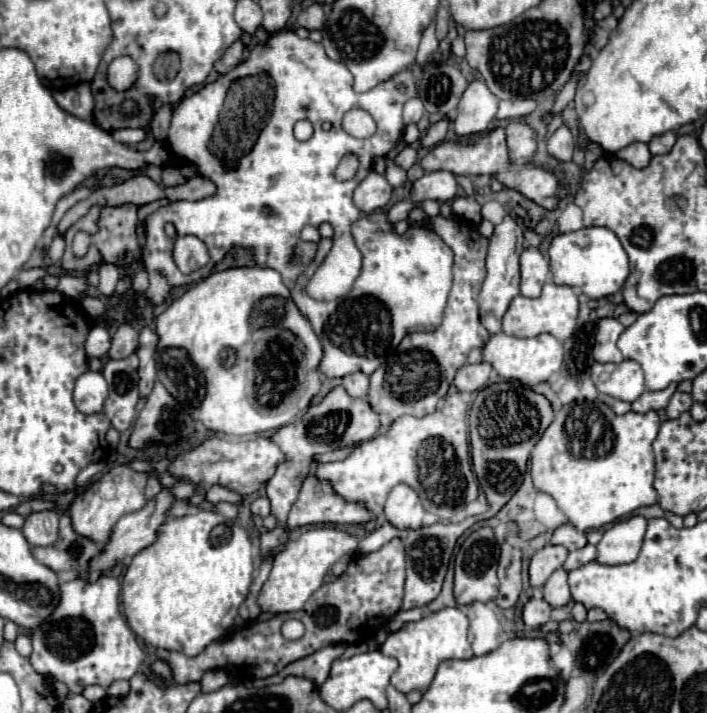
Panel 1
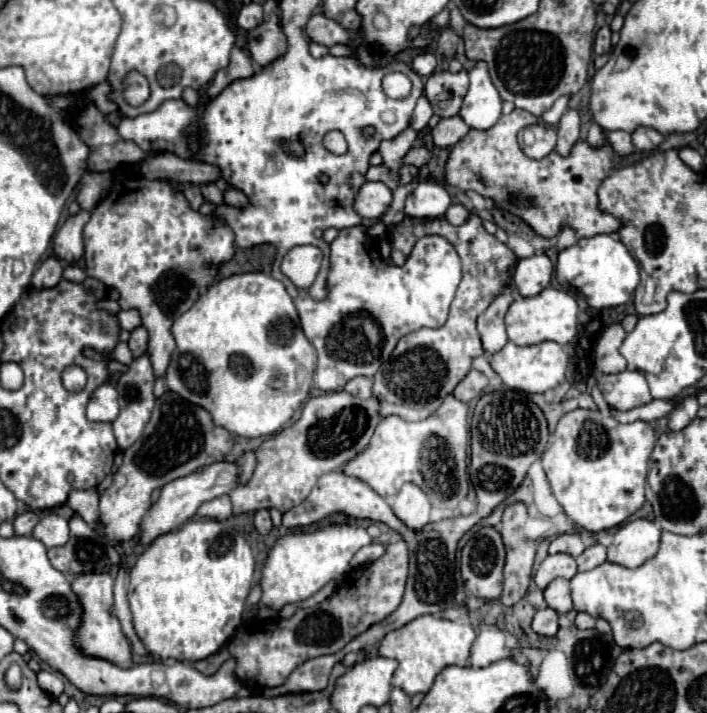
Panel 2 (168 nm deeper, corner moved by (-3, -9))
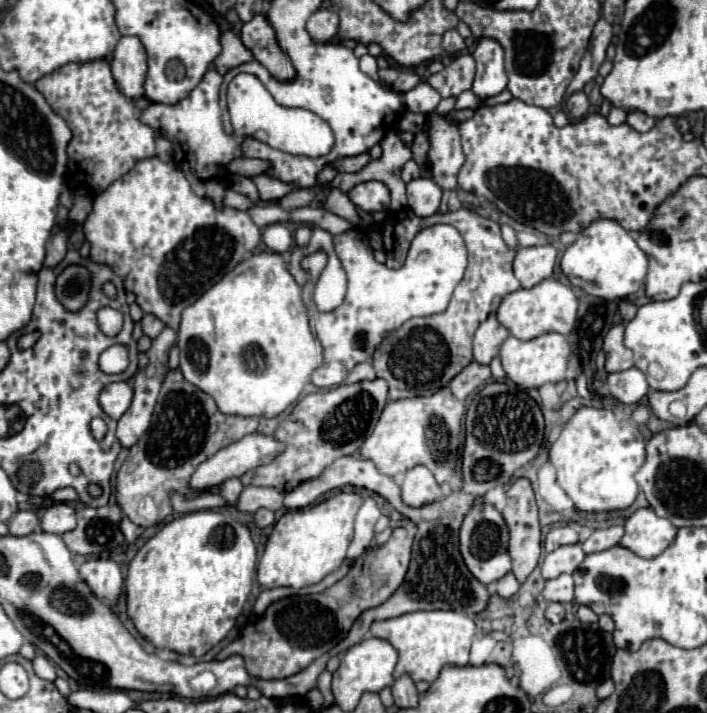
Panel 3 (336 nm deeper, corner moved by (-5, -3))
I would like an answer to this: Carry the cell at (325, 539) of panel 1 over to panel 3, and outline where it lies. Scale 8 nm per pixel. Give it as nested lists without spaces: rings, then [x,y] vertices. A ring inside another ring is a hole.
[[[339,492],[319,504],[287,510],[273,526],[267,540],[265,552],[257,566],[257,580],[263,588],[291,586],[305,588],[321,582],[327,574],[337,570],[347,554],[349,542],[353,538],[353,522],[357,510],[363,504],[363,496],[357,492]]]

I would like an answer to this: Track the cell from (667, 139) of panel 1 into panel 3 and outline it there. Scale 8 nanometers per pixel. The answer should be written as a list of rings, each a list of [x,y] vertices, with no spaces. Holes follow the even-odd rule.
[[[635,110],[635,112],[627,112],[627,124],[633,126],[637,132],[647,132],[655,126],[655,118],[647,116],[645,112]]]

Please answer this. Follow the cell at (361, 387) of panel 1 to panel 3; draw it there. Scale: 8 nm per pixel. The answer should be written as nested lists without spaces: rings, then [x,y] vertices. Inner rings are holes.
[[[361,362],[359,366],[355,366],[351,370],[351,374],[347,374],[345,382],[355,384],[355,382],[361,382],[361,380],[373,380],[373,378],[375,378],[375,370],[373,370],[371,362]]]

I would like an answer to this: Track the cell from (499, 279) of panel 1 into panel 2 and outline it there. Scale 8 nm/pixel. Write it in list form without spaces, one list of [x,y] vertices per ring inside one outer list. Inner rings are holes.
[[[507,282],[503,286],[503,290],[493,298],[493,302],[489,304],[489,308],[477,318],[477,330],[481,334],[481,342],[485,352],[493,354],[497,350],[501,350],[507,344],[507,334],[505,334],[505,312],[509,310],[513,298],[513,282]]]

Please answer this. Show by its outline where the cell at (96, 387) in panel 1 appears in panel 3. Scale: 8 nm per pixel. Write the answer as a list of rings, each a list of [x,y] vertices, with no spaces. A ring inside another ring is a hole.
[[[127,382],[109,384],[109,386],[103,390],[101,398],[99,398],[103,412],[105,412],[107,416],[115,418],[115,420],[119,420],[119,418],[125,414],[125,410],[131,406],[131,400],[133,400],[133,388],[131,388],[131,384],[127,384]]]

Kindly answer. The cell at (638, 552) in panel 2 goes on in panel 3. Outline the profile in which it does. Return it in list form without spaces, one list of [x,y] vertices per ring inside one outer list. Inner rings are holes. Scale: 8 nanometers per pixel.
[[[639,508],[625,522],[621,546],[641,558],[655,558],[675,540],[675,534],[677,526],[671,526],[667,518],[659,518],[651,508]]]

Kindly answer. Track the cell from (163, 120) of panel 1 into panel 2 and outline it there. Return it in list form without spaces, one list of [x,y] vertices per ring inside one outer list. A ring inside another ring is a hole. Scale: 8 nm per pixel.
[[[233,48],[233,52],[231,52],[231,62],[229,62],[229,66],[227,68],[223,68],[221,72],[217,72],[217,76],[215,76],[211,82],[211,86],[205,90],[205,94],[208,99],[213,99],[225,88],[225,86],[229,86],[231,82],[235,82],[235,80],[239,80],[239,78],[249,78],[249,76],[253,76],[253,68],[251,68],[251,60],[249,60],[249,56],[241,50],[241,48]]]

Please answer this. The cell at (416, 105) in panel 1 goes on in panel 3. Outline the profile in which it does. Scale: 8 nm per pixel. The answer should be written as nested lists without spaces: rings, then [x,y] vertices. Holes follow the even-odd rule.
[[[419,82],[415,88],[407,90],[403,94],[403,104],[405,104],[405,110],[409,112],[419,112],[423,116],[431,114],[437,104],[439,104],[441,96],[435,88],[431,88],[427,82]]]

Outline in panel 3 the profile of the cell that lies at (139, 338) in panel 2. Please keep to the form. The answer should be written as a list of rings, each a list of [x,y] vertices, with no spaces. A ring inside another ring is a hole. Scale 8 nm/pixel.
[[[145,314],[143,320],[141,320],[141,324],[143,324],[145,336],[149,336],[149,338],[157,338],[157,336],[161,334],[163,326],[165,326],[165,324],[163,324],[159,318],[155,318],[153,314]]]

